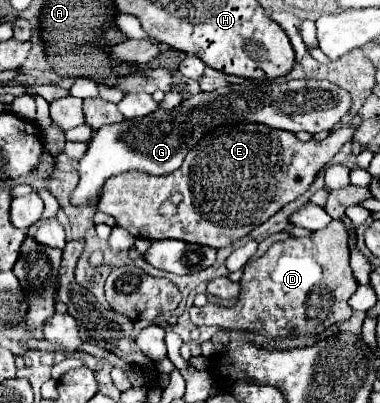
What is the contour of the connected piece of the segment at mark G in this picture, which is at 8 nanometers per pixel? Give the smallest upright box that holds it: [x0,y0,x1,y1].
[70,79,350,207]

